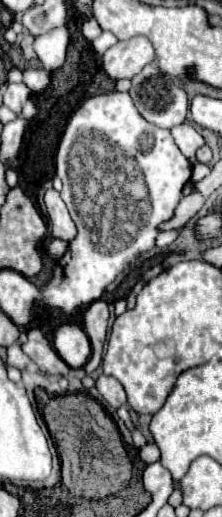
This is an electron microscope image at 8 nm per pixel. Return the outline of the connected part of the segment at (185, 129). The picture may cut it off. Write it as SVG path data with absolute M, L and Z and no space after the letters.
M183 122L183 124L179 124L179 126L173 126L173 128L171 128L171 134L173 134L173 138L175 138L179 150L189 158L189 162L191 162L191 164L199 164L195 152L197 152L197 148L203 146L205 140L203 140L203 136L193 128L193 124Z

